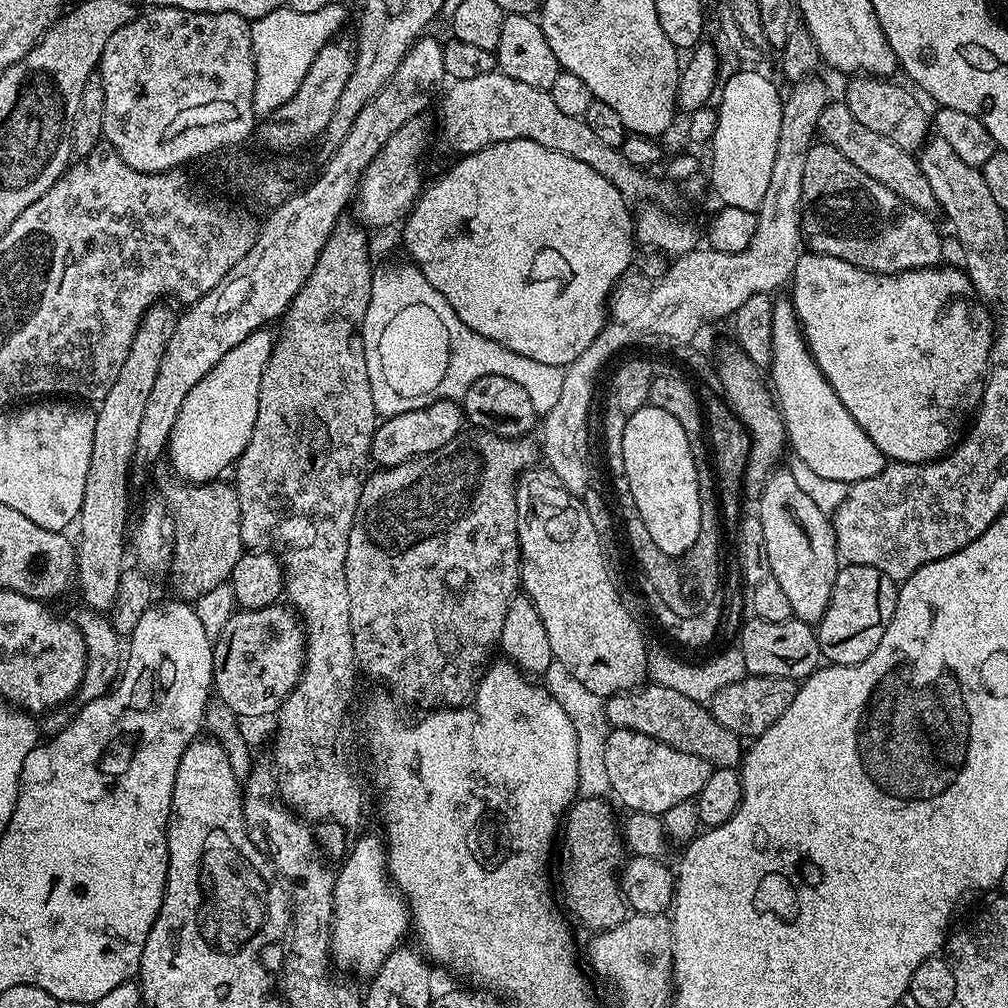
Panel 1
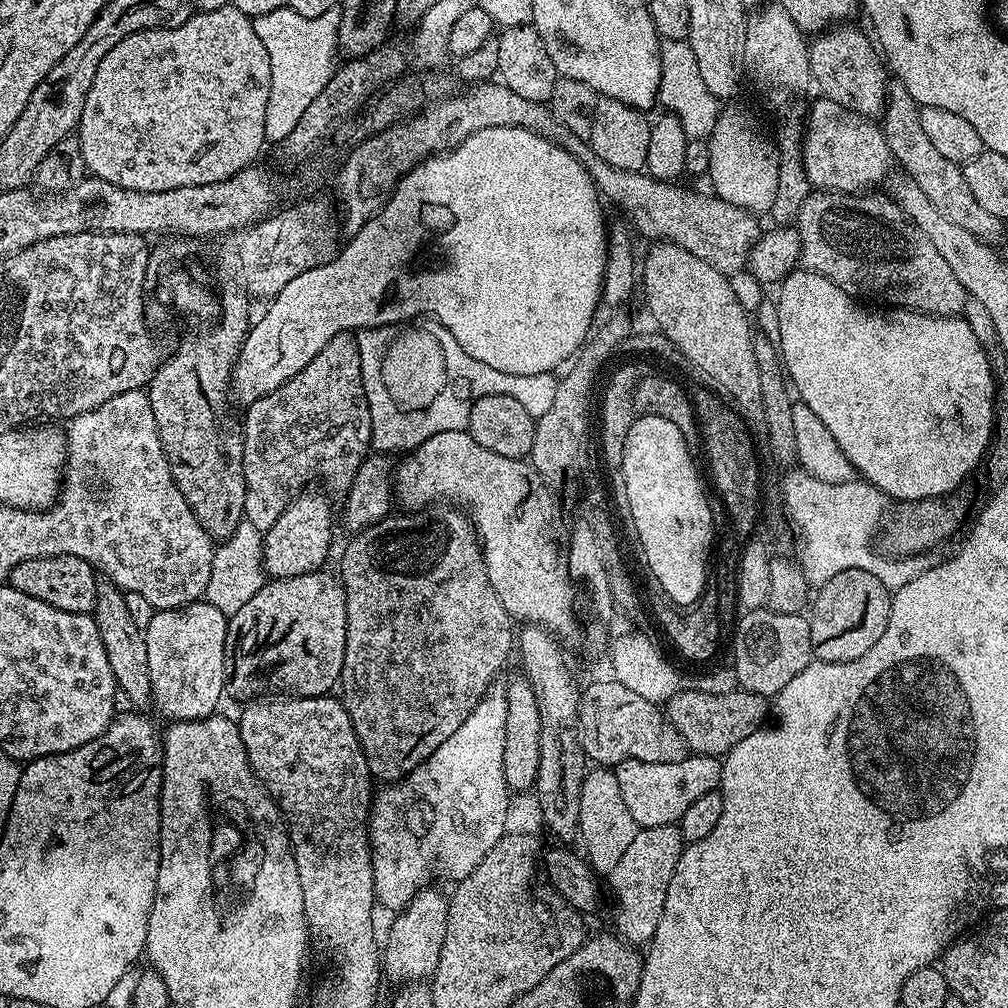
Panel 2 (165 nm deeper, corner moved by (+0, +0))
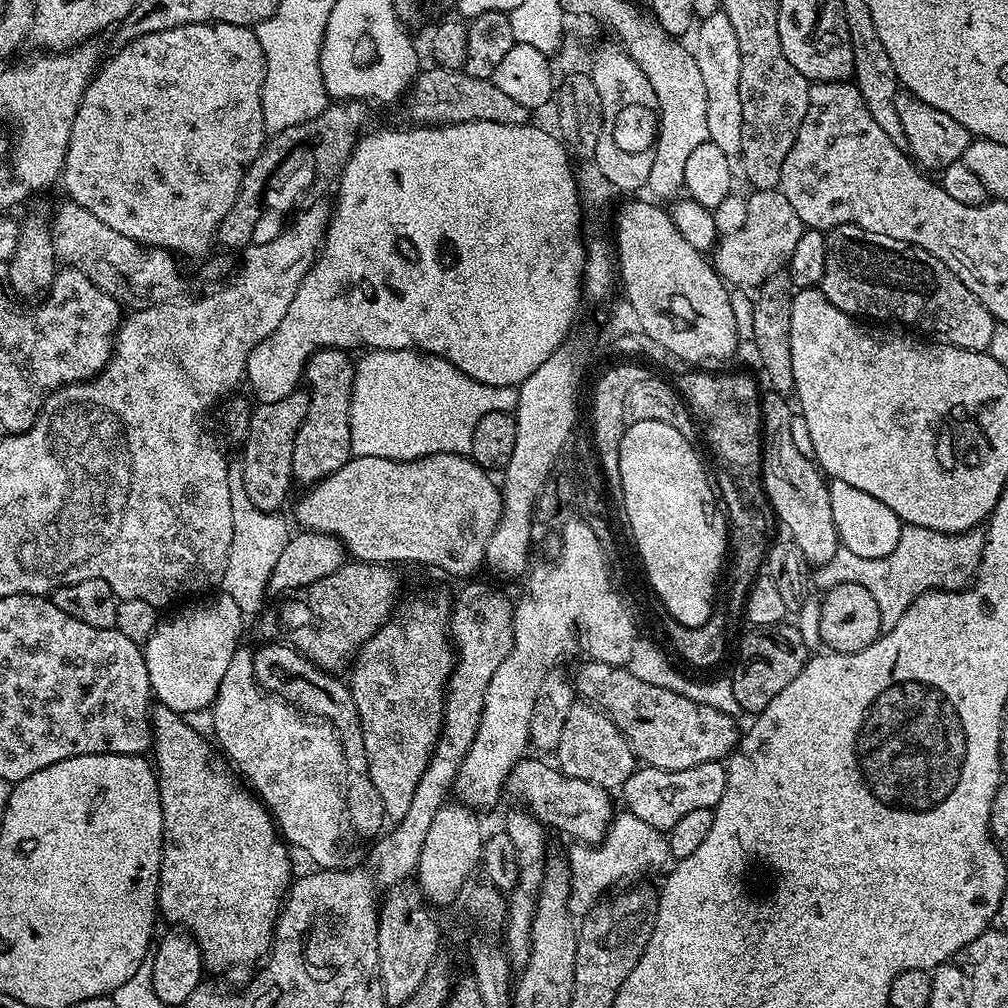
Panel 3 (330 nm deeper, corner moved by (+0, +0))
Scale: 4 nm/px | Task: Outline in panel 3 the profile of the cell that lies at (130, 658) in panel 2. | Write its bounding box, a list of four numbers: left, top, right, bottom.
[151,706,294,968]

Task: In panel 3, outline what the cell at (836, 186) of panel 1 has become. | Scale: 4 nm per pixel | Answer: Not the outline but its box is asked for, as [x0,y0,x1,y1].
[818,224,998,352]

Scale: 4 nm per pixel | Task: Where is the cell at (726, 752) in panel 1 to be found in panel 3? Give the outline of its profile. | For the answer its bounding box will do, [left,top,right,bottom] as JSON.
[554,702,638,790]

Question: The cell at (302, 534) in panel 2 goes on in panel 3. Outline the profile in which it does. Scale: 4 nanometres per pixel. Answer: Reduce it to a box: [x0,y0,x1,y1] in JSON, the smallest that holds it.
[292,348,356,486]

